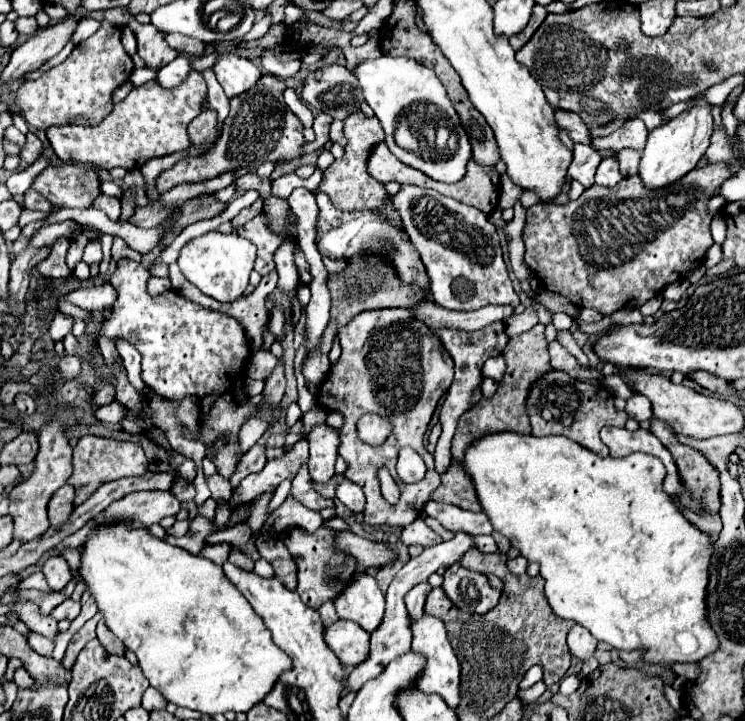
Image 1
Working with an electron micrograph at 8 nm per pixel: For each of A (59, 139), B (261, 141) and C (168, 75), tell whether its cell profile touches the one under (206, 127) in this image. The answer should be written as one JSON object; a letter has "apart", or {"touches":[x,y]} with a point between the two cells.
{"A":{"touches":[187,131]},"B":{"touches":[213,145]},"C":"apart"}

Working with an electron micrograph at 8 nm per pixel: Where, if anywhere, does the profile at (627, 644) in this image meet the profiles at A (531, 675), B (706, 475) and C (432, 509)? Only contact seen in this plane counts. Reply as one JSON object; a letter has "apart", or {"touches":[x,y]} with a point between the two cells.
{"A":"apart","B":{"touches":[690,520]},"C":{"touches":[488,519]}}

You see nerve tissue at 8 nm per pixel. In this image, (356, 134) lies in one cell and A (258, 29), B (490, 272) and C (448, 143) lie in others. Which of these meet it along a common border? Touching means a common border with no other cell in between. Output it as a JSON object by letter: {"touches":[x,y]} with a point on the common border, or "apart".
{"A":"apart","B":{"touches":[398,213]},"C":{"touches":[381,126]}}

